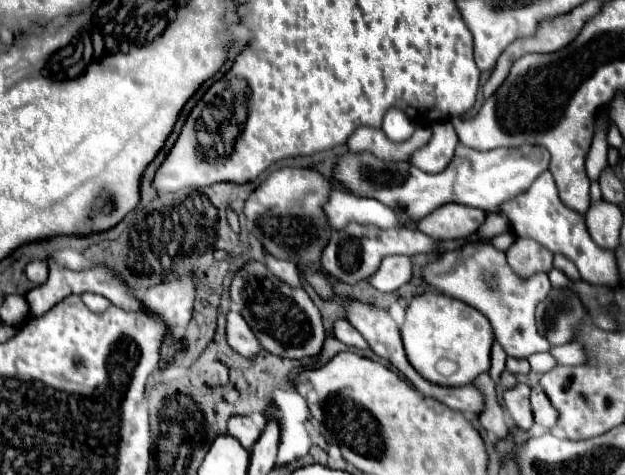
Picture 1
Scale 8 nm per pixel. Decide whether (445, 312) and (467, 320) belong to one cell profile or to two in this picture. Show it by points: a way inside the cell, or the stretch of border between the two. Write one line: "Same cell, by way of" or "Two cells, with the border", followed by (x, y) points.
Same cell, by way of (454, 323)

